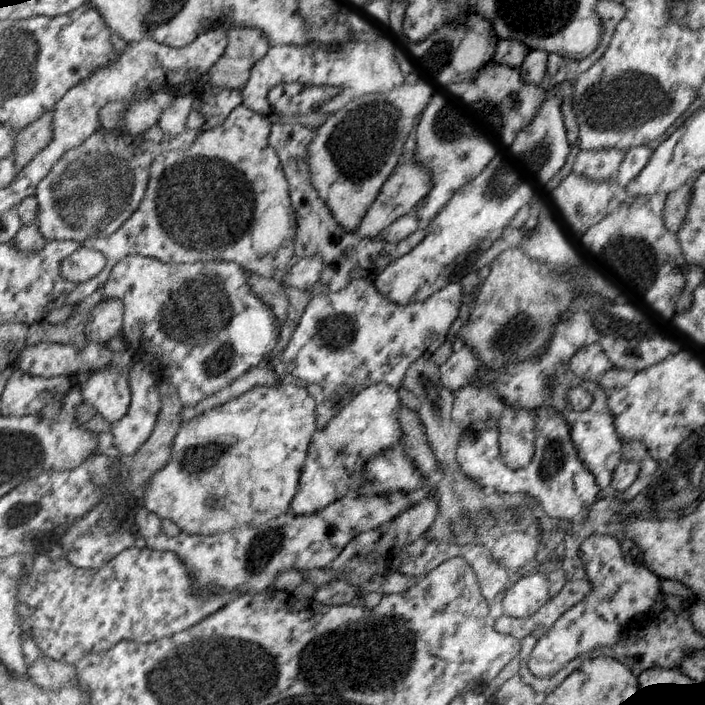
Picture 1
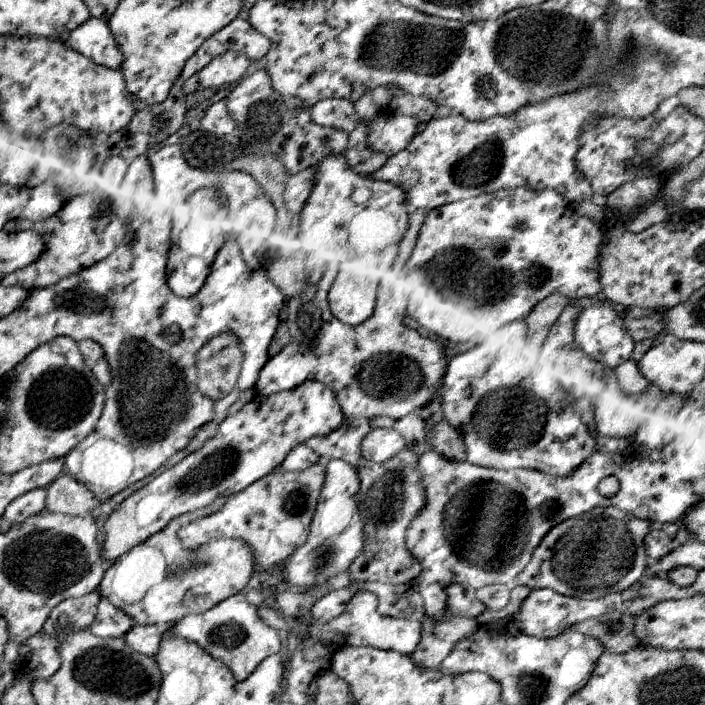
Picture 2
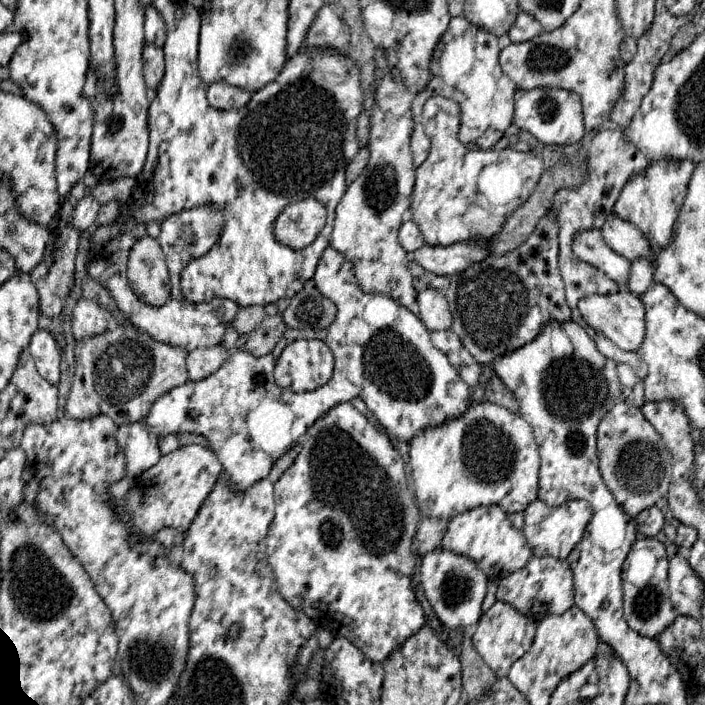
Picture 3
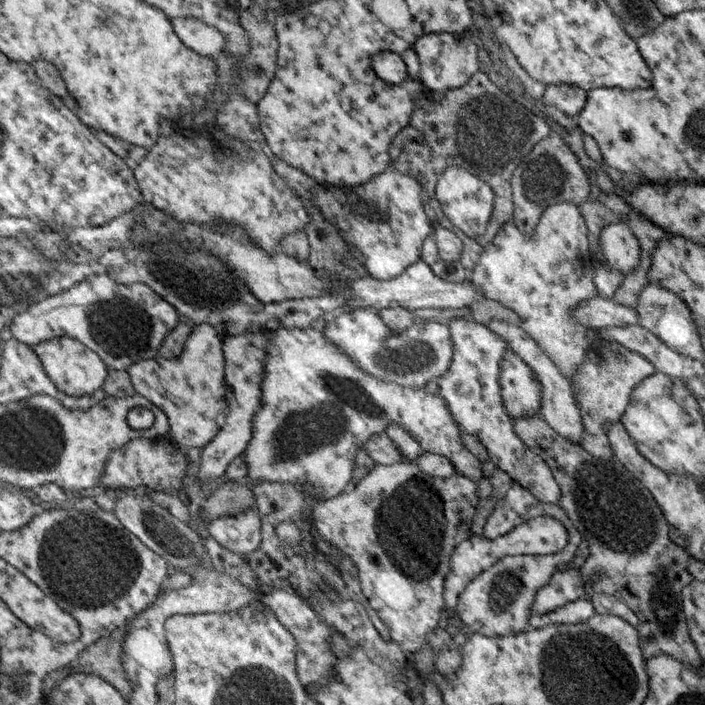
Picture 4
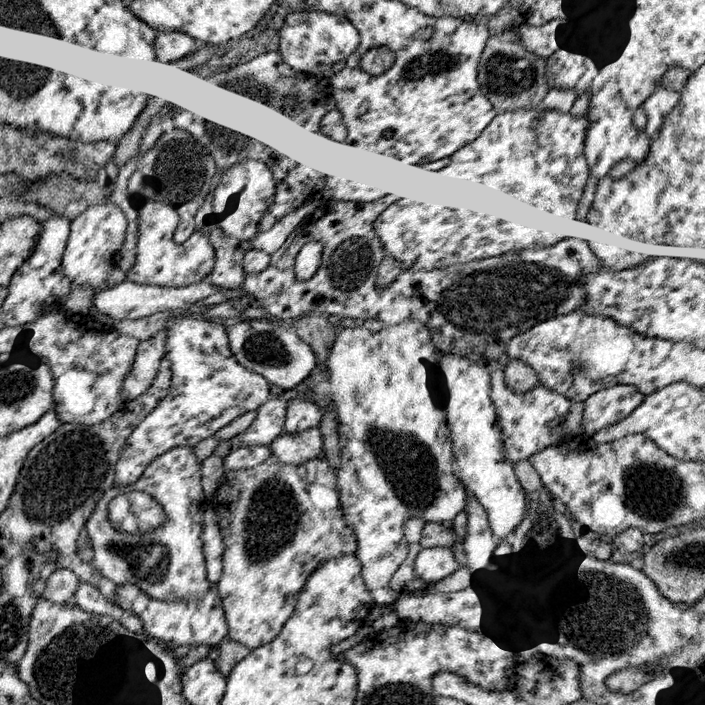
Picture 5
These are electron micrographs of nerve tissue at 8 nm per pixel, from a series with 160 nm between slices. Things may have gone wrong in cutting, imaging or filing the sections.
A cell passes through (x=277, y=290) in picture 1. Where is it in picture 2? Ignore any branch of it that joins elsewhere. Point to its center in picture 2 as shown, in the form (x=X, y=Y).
(x=446, y=440)

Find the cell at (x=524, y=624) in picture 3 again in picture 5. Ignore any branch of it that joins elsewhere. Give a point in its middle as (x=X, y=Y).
(x=610, y=405)

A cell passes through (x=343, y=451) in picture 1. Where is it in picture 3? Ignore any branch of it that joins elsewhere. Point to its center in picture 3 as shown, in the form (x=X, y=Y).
(x=306, y=365)

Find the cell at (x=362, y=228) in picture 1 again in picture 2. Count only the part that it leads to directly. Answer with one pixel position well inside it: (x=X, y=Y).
(x=274, y=517)

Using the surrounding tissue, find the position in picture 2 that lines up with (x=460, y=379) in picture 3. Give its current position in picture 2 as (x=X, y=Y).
(x=435, y=429)

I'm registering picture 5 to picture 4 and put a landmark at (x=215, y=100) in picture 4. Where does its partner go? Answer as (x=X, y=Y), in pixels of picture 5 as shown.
(x=525, y=108)

